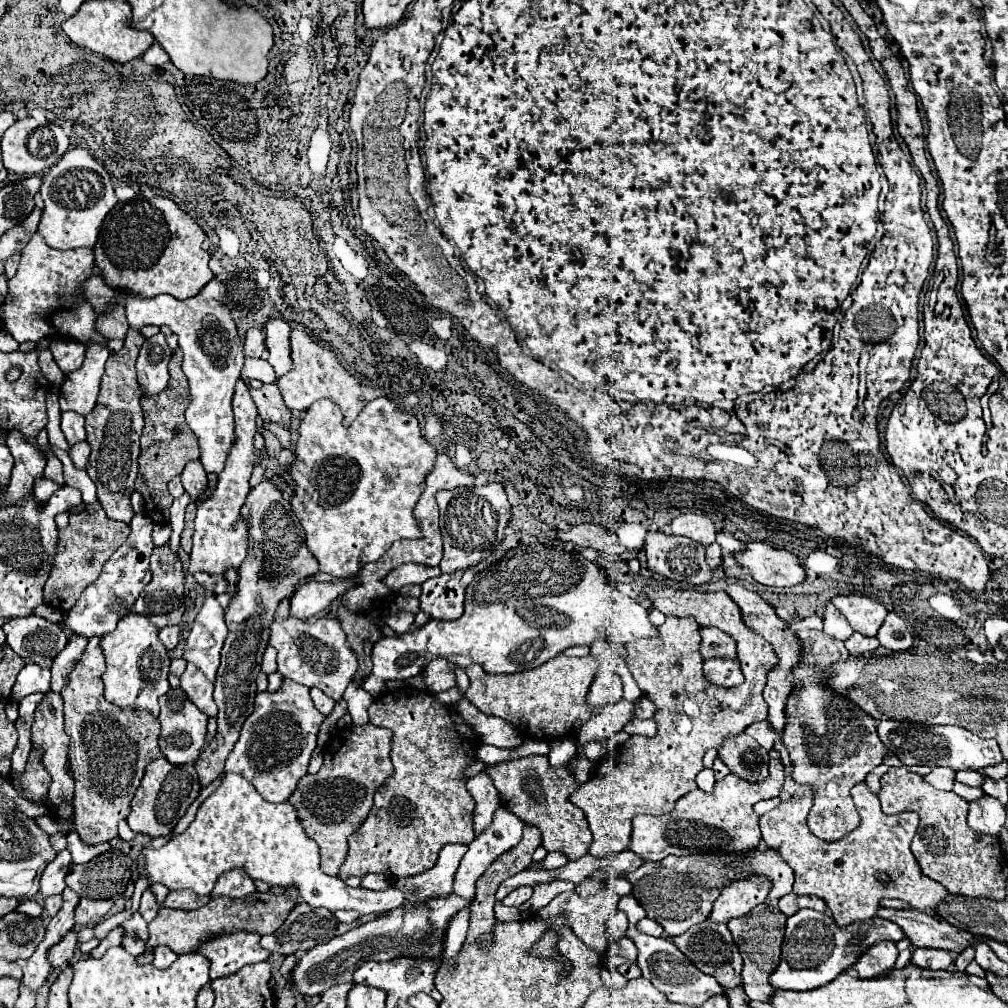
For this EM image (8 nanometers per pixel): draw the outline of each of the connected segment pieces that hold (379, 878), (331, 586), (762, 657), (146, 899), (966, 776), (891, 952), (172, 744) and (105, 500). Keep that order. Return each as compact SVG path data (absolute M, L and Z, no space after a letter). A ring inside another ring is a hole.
M366 875L364 879L362 879L362 887L366 887L366 889L386 889L386 887L390 887L390 883L388 883L388 879L384 877L384 875Z
M338 581L338 583L304 583L290 599L290 615L298 619L308 619L324 611L336 597L340 597L348 587L352 587L350 581Z
M648 587L646 593L654 601L654 607L666 613L666 621L656 627L656 637L626 643L624 661L644 697L656 705L654 721L658 733L654 737L630 737L626 763L616 763L608 775L592 777L570 795L570 801L584 811L590 823L594 839L588 853L594 857L608 857L628 849L632 817L636 813L670 813L682 795L696 789L694 779L702 769L704 753L708 749L720 749L728 737L740 735L746 725L762 721L768 713L762 689L770 669L776 665L776 653L762 635L744 625L740 607L724 591L700 593L672 587ZM696 621L704 627L724 629L732 639L736 639L738 659L744 673L744 683L740 687L714 691L714 685L704 677L702 657L698 651L700 625Z
M146 889L144 893L142 893L142 899L140 899L140 907L138 907L138 911L140 911L140 915L150 923L154 917L156 917L156 913L158 913L158 905L156 905L156 899L154 899L154 893L150 891L150 889Z
M968 769L968 771L958 771L958 773L956 773L956 781L966 783L966 785L972 785L972 787L980 787L980 785L982 785L980 773L978 773L978 771L972 771L972 769Z
M880 941L872 947L868 947L860 957L858 961L854 963L854 971L858 973L858 977L876 977L876 975L882 975L884 971L892 969L894 963L896 963L896 957L898 957L898 949L892 941Z
M170 689L166 695L160 697L160 751L162 755L172 763L172 765L184 765L184 763L194 763L204 747L204 737L206 737L206 723L208 717L180 691L180 689Z
M128 331L124 347L106 361L106 373L102 375L98 403L90 415L86 415L86 439L92 445L92 453L86 465L90 479L98 487L98 501L104 507L106 515L114 521L126 523L126 513L134 513L130 507L130 493L134 491L136 471L138 471L138 453L140 453L140 435L144 427L144 417L140 409L142 391L136 381L136 357L144 343L144 337L136 331Z

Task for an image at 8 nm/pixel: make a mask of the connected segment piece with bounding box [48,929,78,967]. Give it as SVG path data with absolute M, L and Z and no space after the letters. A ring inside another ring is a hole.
M72 929L56 947L52 947L52 953L48 955L52 959L52 967L66 965L72 959L76 945L78 945L78 933Z

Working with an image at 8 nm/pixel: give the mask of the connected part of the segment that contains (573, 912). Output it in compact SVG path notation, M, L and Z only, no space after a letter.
M610 885L602 887L602 891L598 891L598 893L592 895L592 897L586 897L586 899L584 899L584 897L578 897L578 895L572 893L572 891L568 891L568 893L556 895L546 907L538 909L538 911L534 913L534 917L548 921L548 919L552 919L552 917L564 915L566 921L568 921L568 925L570 925L570 929L572 929L572 933L574 933L586 947L590 947L590 949L596 951L596 953L604 953L606 947L608 947L608 935L606 935L604 923L606 923L608 917L618 909L618 899L620 899L620 897L614 893L614 889L612 889Z

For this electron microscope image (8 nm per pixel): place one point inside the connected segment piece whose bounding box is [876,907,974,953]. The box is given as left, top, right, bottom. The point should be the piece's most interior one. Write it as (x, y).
(923, 930)

